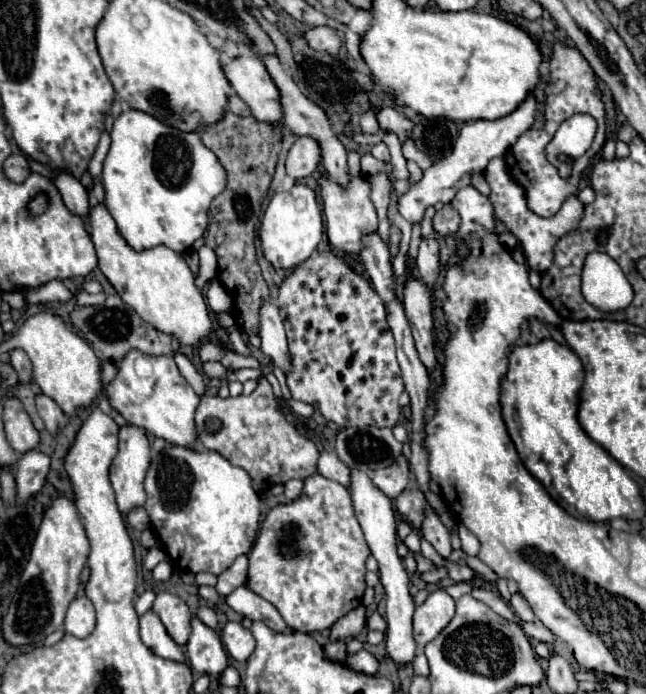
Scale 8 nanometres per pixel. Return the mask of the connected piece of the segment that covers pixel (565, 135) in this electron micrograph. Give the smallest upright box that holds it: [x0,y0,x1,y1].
[546,114,596,176]

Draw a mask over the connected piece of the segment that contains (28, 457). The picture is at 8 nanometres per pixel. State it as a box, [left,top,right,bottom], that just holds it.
[14,450,50,502]

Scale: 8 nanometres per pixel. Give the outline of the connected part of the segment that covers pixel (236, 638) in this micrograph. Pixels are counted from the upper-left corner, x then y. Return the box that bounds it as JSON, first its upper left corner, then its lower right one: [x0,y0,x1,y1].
[222,622,254,662]

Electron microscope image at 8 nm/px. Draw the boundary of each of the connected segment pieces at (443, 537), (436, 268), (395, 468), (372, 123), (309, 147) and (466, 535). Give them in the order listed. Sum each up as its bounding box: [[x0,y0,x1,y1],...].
[[422,506,452,558],[416,238,440,290],[370,456,410,500],[360,110,380,134],[286,136,320,178],[458,524,480,554]]

